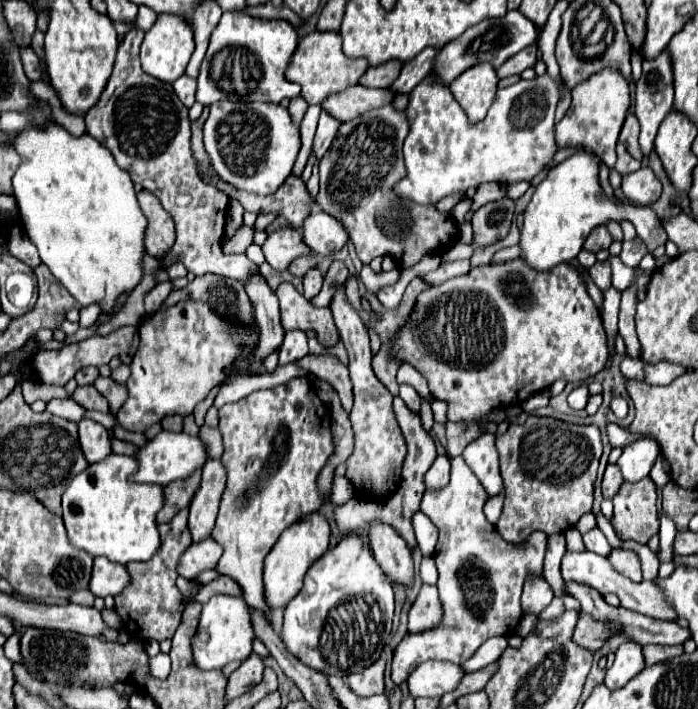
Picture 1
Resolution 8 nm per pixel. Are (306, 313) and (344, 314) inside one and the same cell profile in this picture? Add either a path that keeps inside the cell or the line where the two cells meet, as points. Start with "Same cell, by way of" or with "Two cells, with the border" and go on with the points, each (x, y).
Two cells, with the border (330, 308), (331, 313), (334, 317), (335, 325), (339, 330), (340, 339)

